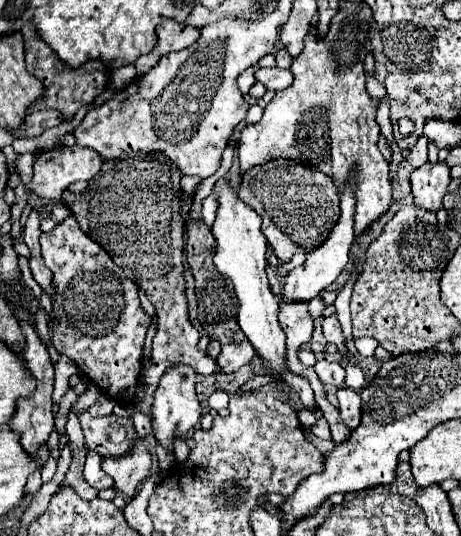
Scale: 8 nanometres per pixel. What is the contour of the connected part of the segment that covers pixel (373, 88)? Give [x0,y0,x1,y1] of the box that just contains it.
[364,53,386,105]

